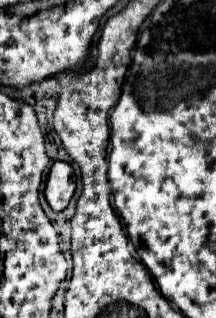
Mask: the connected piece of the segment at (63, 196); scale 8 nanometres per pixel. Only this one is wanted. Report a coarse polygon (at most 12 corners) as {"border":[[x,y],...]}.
{"border":[[54,162],[46,180],[46,200],[62,212],[74,178],[68,162]]}

